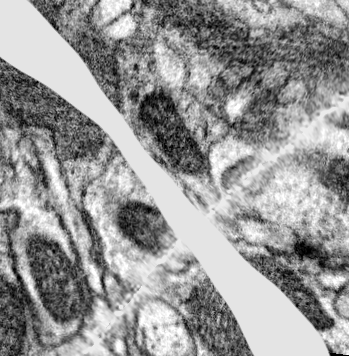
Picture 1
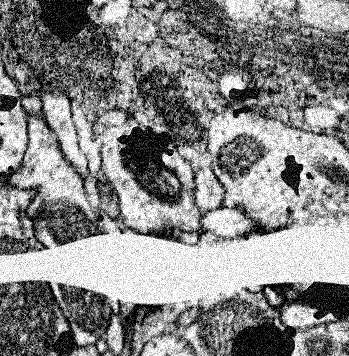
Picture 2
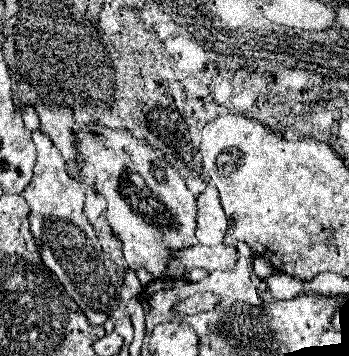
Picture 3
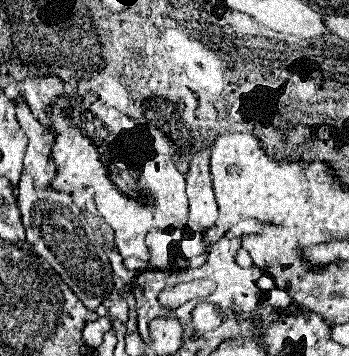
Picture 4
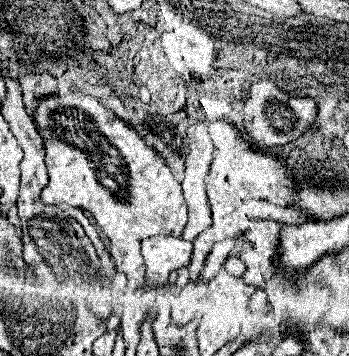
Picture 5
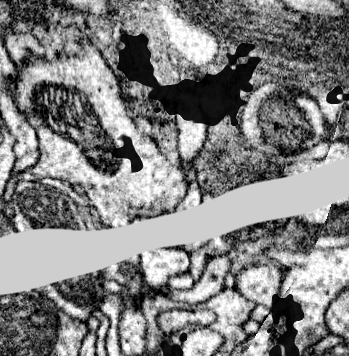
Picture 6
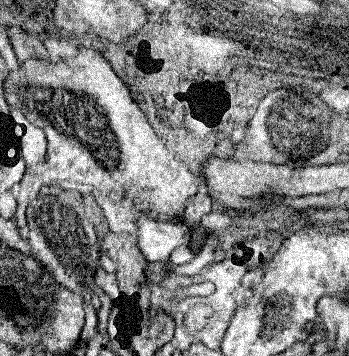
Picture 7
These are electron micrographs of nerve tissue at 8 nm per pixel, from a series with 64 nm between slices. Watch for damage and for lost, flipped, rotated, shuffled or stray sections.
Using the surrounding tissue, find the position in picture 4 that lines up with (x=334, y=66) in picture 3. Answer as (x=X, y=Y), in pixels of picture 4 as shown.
(x=341, y=79)

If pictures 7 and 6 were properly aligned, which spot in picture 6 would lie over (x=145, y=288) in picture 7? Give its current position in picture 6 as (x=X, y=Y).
(x=142, y=306)

